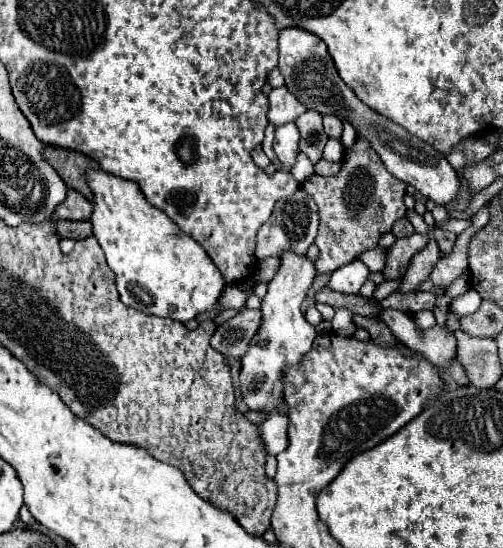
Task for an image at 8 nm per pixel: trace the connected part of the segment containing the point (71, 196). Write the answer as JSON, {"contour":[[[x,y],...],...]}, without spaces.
{"contour":[[[68,189],[68,197],[56,207],[58,219],[76,221],[76,219],[90,219],[90,215],[92,215],[92,203],[74,189]]]}

